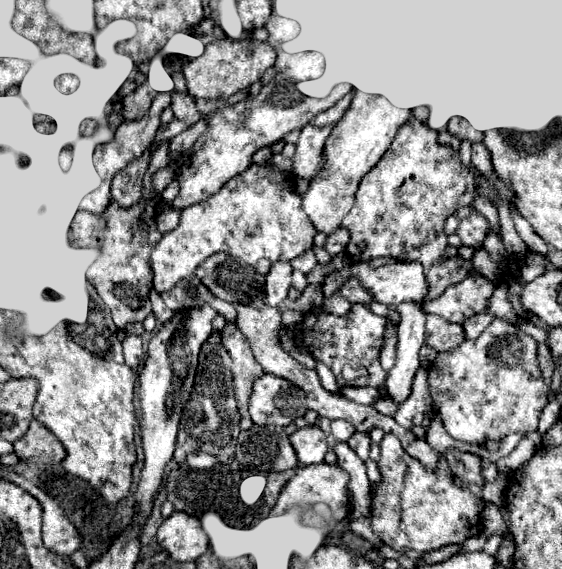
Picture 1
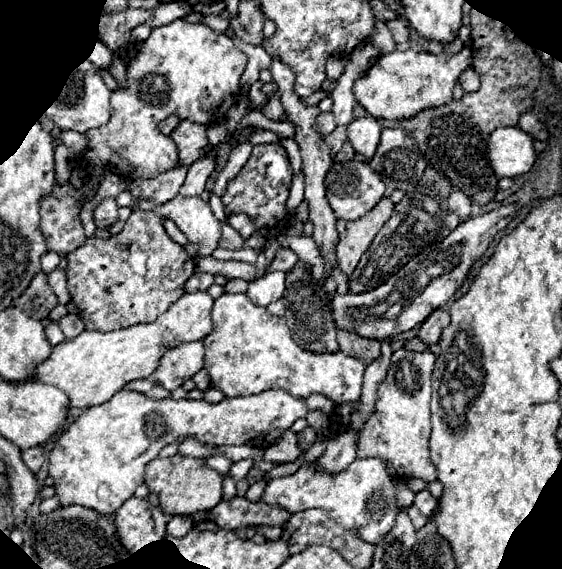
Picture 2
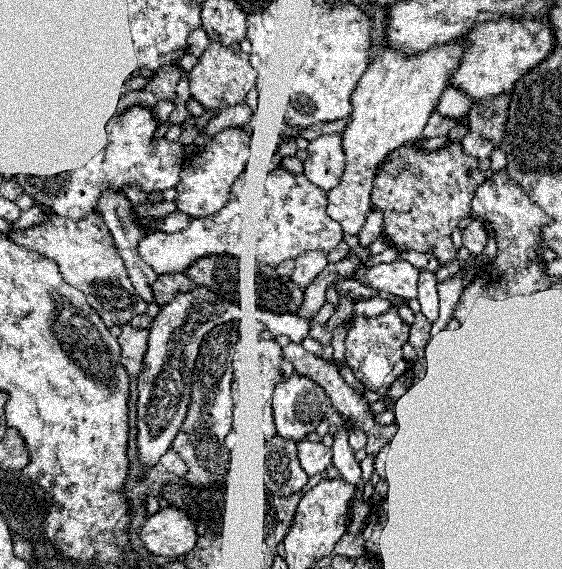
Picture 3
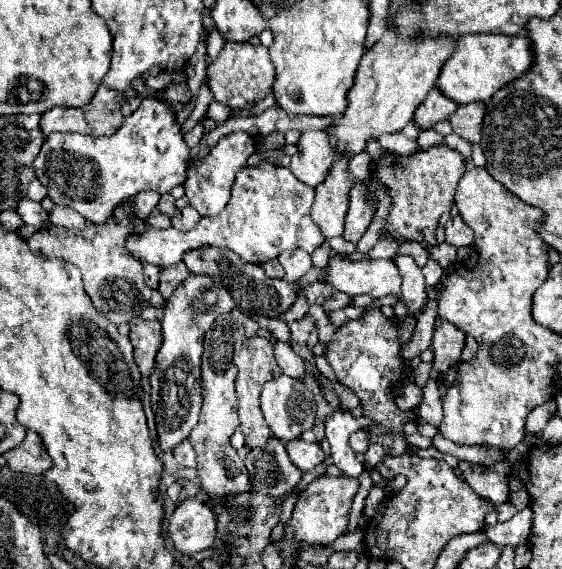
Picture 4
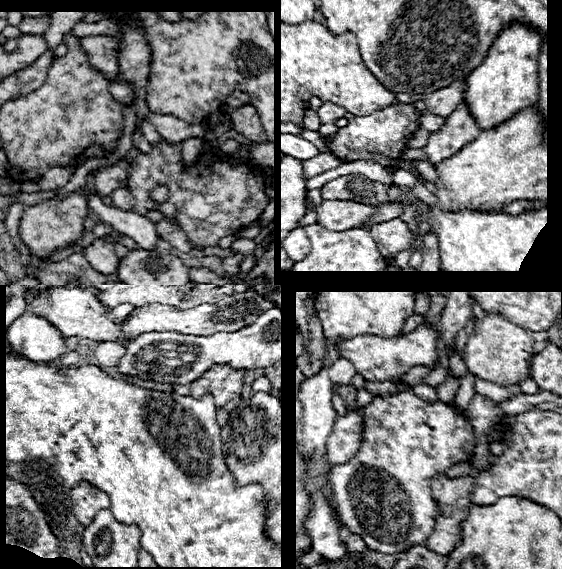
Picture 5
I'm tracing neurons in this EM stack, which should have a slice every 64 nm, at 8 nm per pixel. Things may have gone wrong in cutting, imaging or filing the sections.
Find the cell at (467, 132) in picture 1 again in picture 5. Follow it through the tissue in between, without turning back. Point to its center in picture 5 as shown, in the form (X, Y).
(440, 102)

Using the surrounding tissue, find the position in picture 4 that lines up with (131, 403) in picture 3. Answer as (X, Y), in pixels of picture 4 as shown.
(142, 401)

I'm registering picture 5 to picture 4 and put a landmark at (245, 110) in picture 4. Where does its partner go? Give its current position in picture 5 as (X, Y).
(464, 345)

